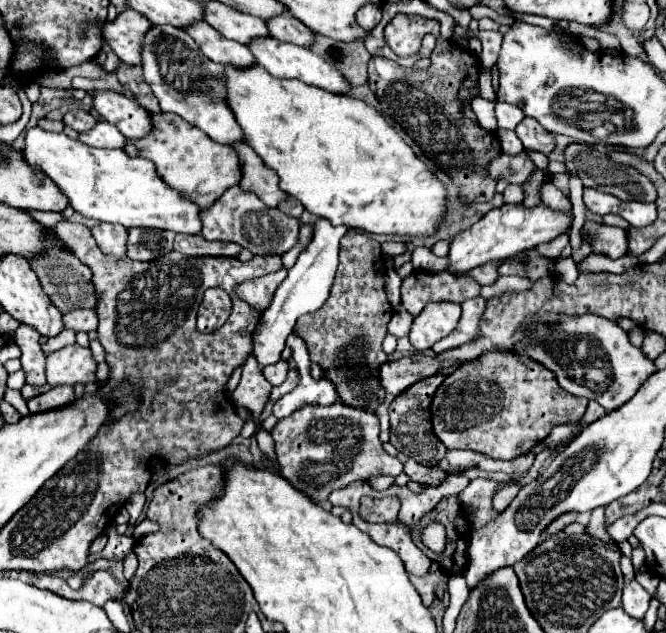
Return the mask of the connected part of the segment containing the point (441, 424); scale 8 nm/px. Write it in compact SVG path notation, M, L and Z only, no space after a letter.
M486 352L478 360L462 364L444 378L432 398L430 414L432 430L448 450L462 448L486 454L496 460L512 460L528 454L538 442L544 440L544 436L548 436L554 426L576 422L586 412L586 406L586 398L572 396L564 388L560 388L554 372L550 372L536 360L514 352Z

